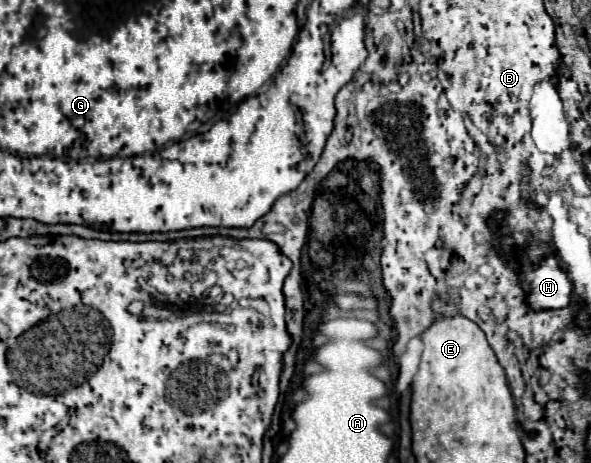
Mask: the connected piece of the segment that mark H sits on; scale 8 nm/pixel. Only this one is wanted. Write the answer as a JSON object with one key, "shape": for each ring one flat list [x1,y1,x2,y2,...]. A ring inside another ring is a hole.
{"shape":[[550,255,540,265,522,265,522,281,528,285,528,305,540,309,560,309,570,305,572,281,558,267,558,257]]}

